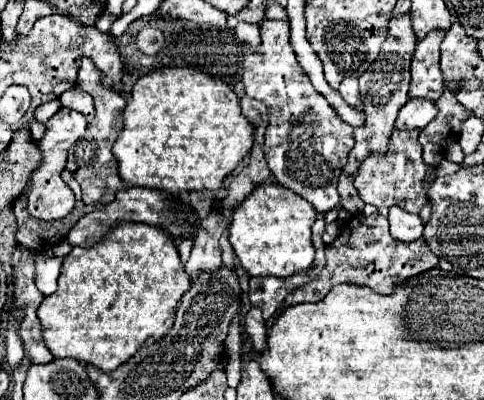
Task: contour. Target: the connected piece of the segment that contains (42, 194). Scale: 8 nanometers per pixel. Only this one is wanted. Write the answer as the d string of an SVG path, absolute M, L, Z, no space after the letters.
M61 108L53 118L47 120L45 126L47 126L45 136L39 142L39 148L43 152L43 160L41 160L39 168L33 172L33 188L29 194L29 214L35 218L55 221L66 217L75 206L75 196L73 196L71 188L61 180L59 172L65 168L67 150L85 132L87 122L83 116L79 116L79 112L69 110L69 108Z

